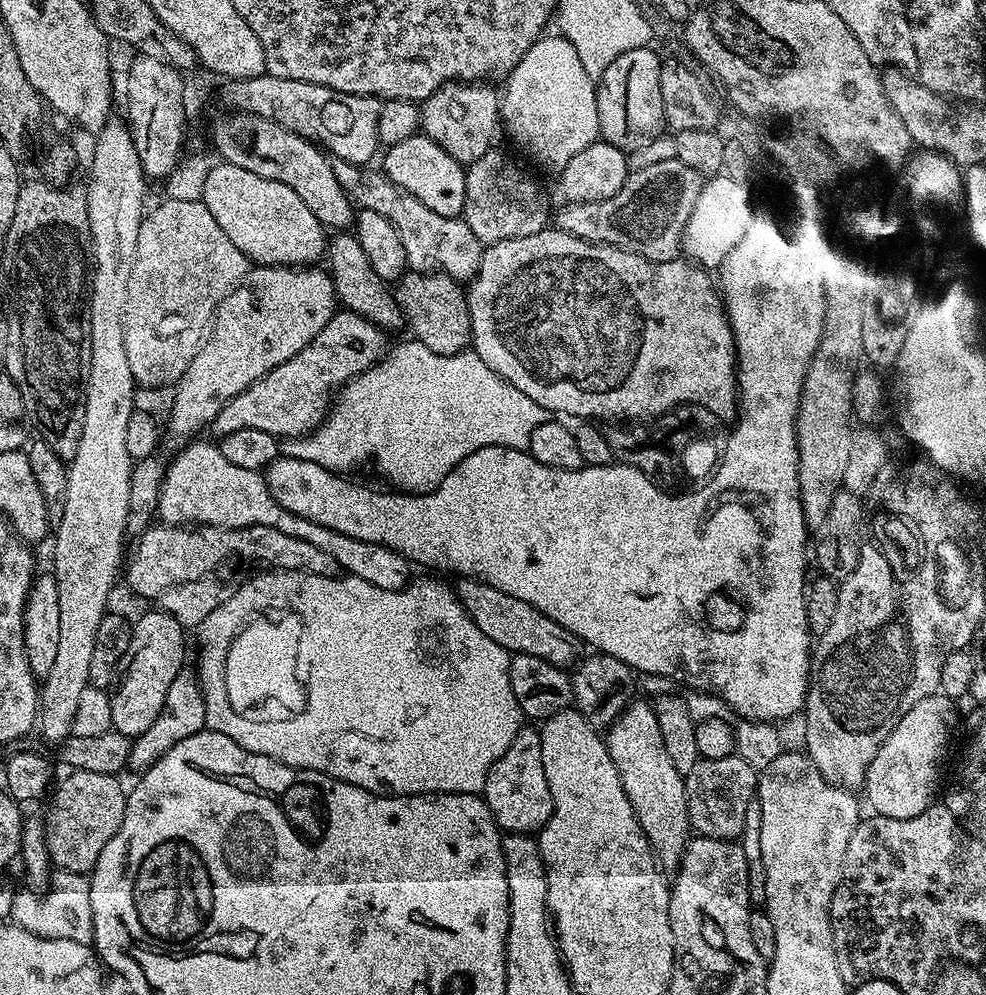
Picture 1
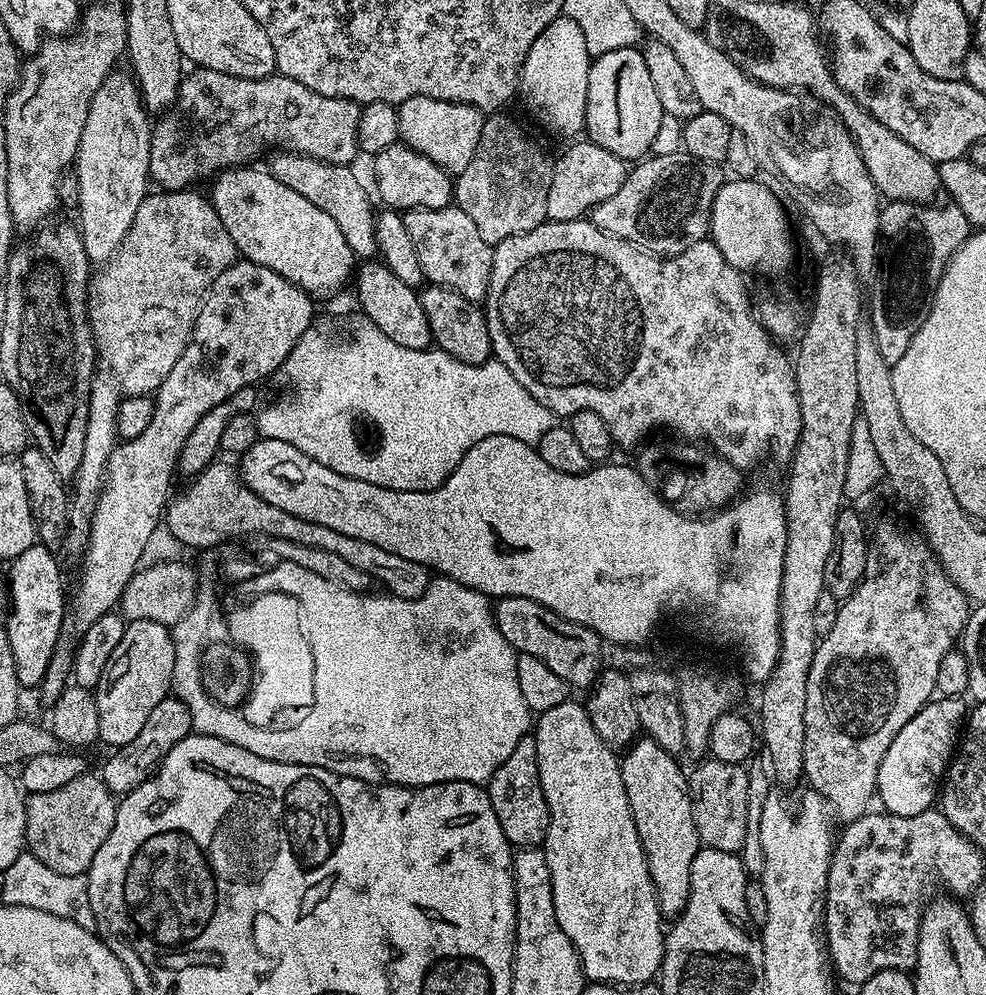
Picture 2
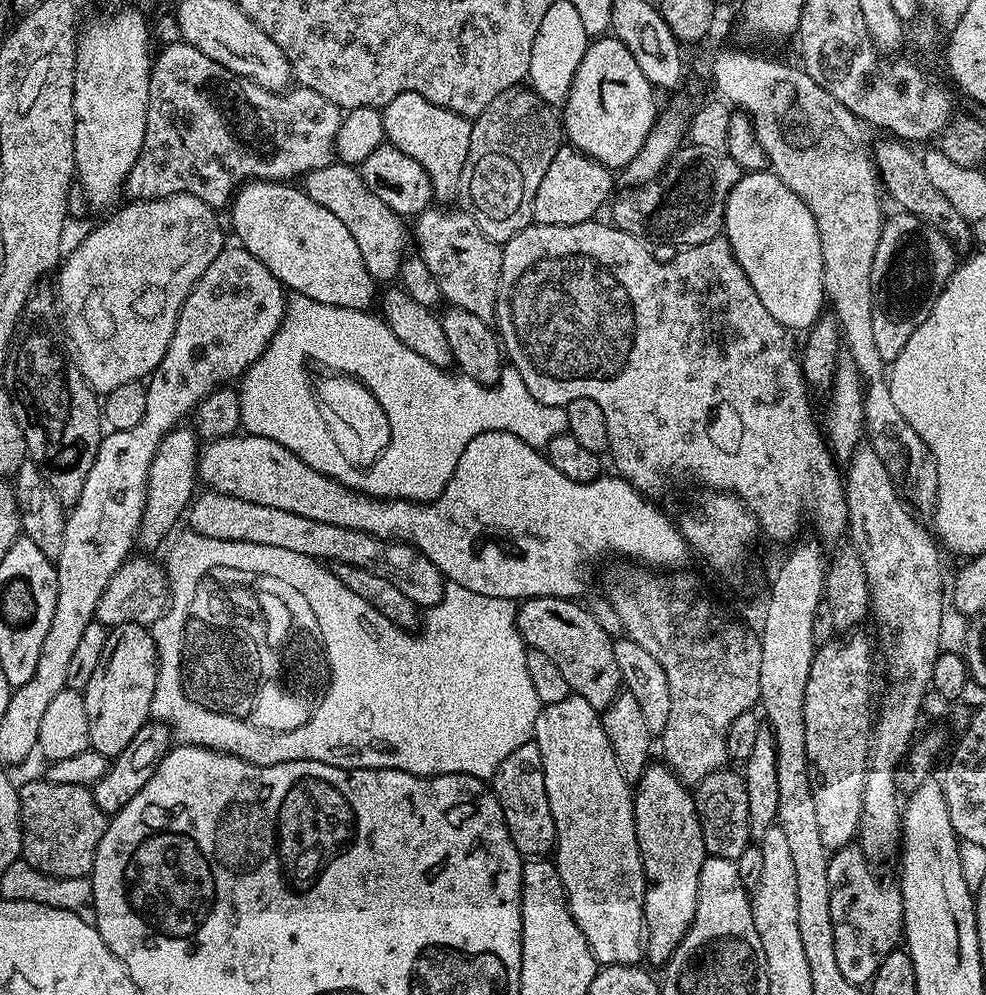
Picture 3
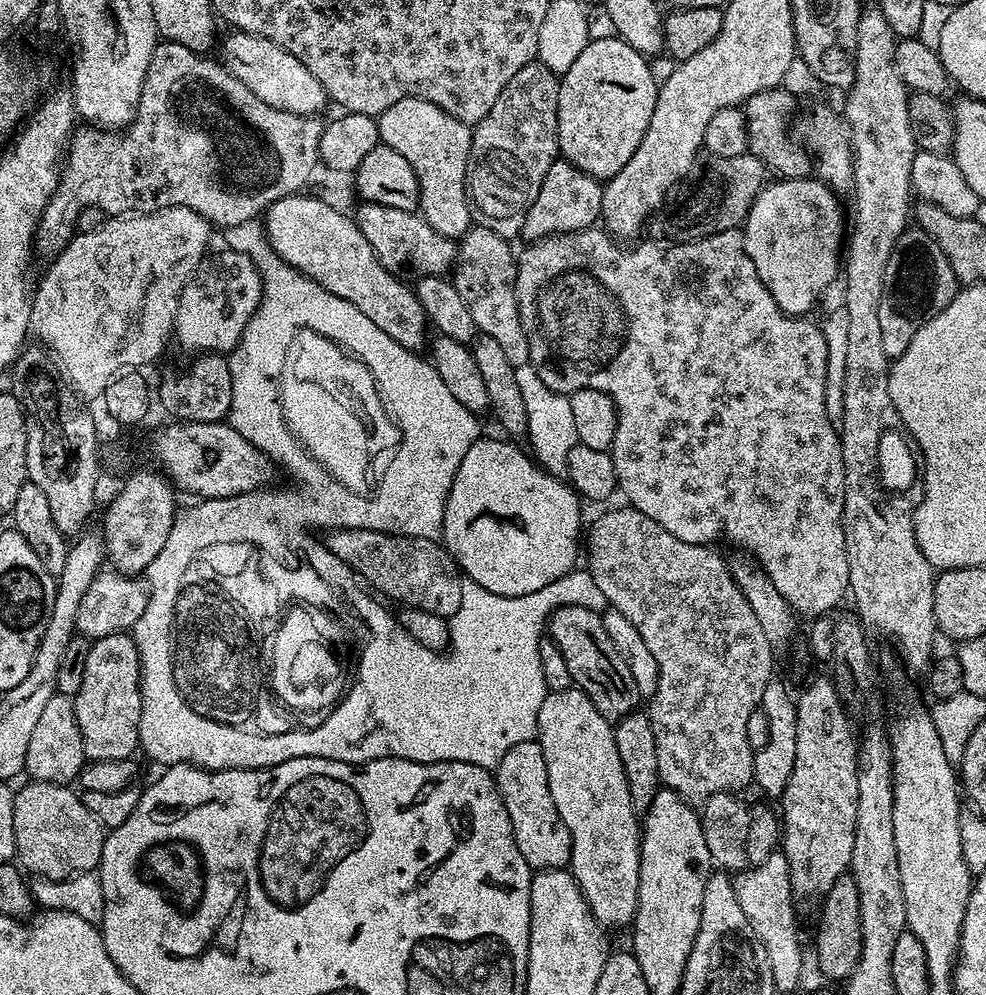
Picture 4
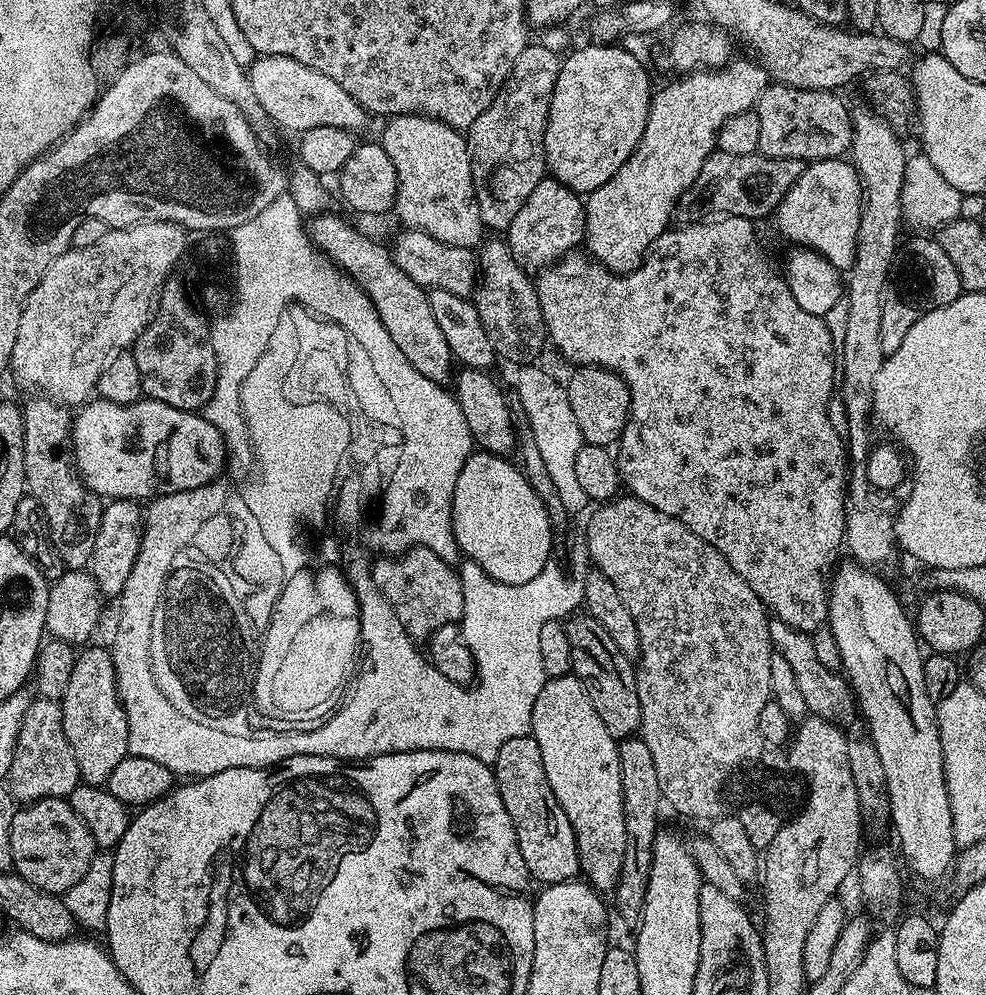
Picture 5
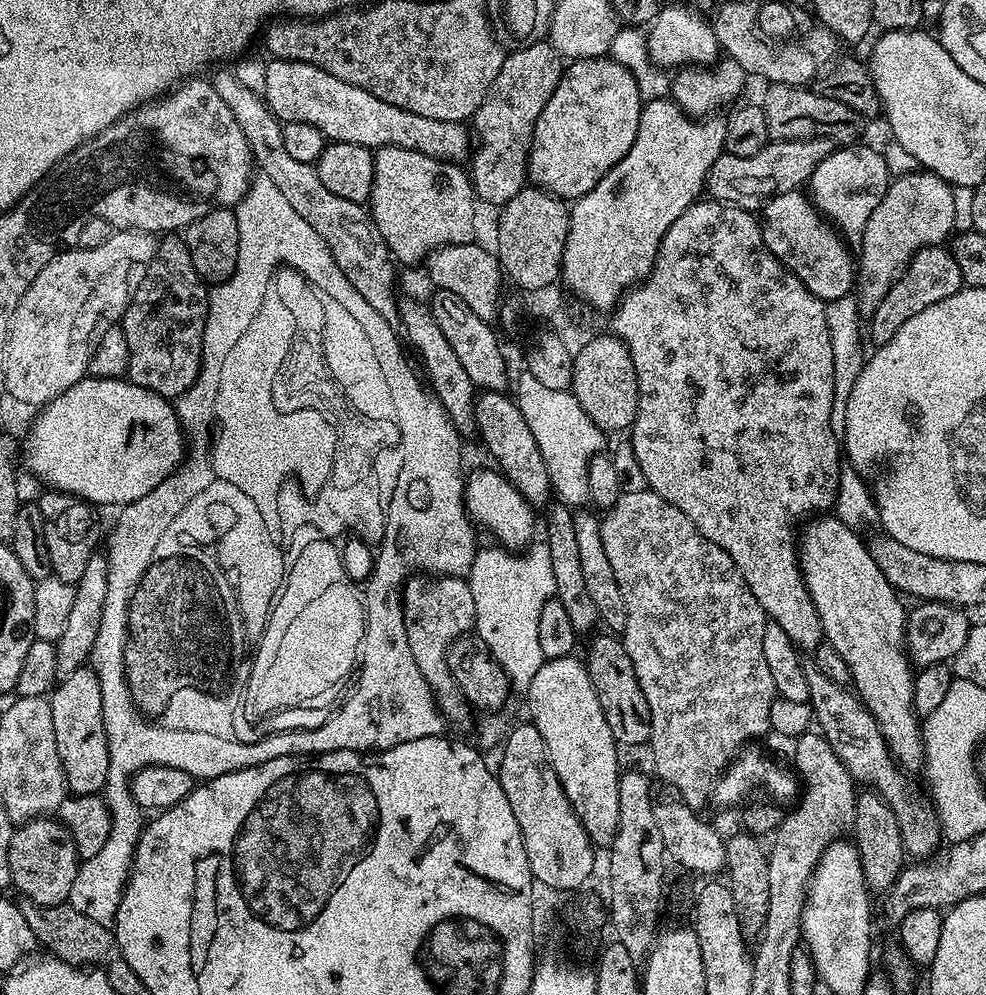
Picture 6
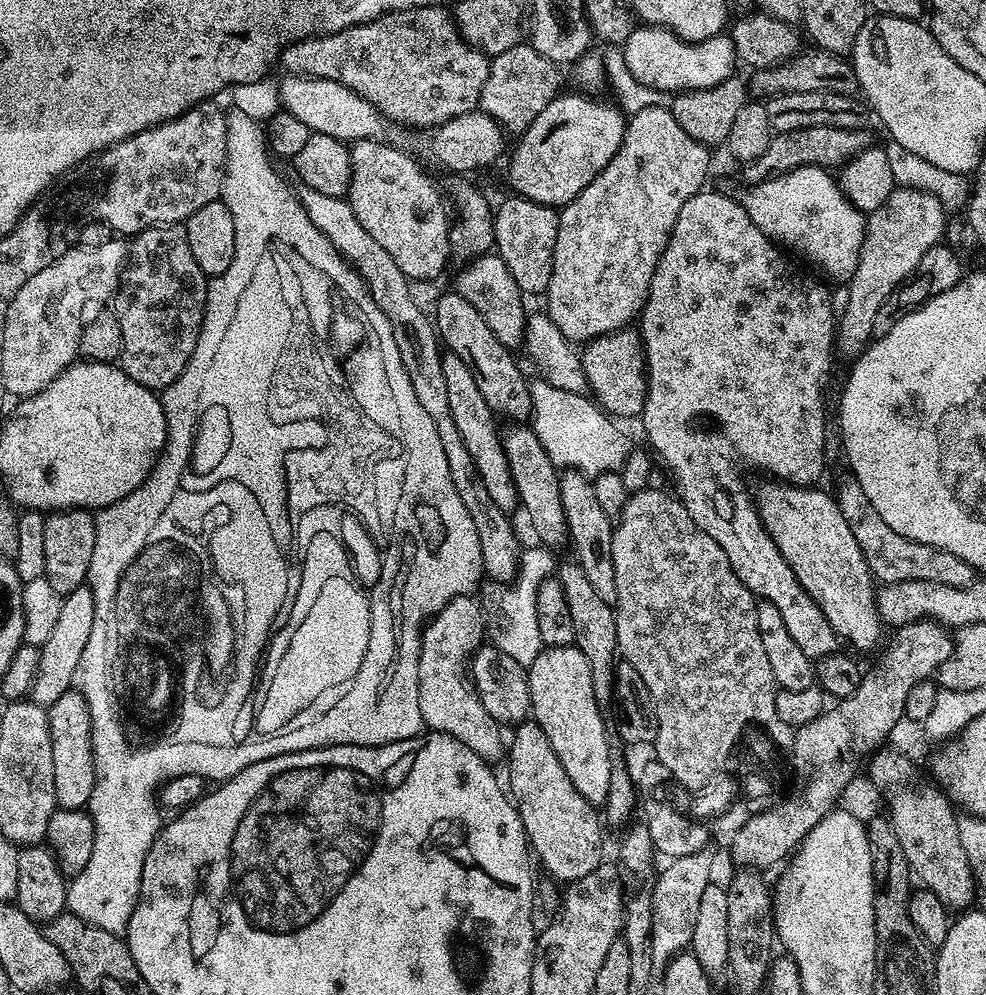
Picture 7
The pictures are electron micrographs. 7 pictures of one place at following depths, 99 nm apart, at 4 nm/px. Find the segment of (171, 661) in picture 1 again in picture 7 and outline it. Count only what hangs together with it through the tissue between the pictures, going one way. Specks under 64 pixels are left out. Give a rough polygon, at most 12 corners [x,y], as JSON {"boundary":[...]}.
{"boundary":[[84,696],[46,709],[57,808],[87,805],[96,771]]}

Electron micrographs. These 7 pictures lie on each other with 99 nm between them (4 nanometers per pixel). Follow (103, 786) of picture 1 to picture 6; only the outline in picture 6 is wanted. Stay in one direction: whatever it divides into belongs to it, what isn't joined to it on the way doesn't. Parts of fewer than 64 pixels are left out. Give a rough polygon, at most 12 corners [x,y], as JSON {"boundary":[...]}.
{"boundary":[[59,819],[10,838],[12,888],[40,908],[67,901],[81,863]]}

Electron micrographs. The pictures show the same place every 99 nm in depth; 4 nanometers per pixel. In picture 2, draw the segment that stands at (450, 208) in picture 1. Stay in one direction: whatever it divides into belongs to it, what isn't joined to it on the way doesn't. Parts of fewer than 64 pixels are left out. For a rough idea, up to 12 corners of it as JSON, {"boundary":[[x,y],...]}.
{"boundary":[[397,142],[375,153],[381,205],[446,208],[454,180]]}

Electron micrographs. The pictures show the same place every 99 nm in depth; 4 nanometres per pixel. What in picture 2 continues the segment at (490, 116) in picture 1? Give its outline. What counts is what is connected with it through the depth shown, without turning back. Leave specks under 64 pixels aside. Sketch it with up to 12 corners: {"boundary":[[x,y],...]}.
{"boundary":[[406,98],[400,140],[449,174],[470,166],[485,113]]}

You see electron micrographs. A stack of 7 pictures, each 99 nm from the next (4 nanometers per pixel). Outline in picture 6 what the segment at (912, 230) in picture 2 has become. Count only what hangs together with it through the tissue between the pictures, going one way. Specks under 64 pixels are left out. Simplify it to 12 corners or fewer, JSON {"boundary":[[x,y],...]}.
{"boundary":[[947,247],[918,249],[870,314],[873,345],[960,291]]}

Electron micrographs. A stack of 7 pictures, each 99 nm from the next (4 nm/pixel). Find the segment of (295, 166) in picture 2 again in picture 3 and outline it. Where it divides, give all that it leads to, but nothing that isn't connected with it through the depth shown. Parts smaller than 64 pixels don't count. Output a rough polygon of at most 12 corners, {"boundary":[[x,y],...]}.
{"boundary":[[333,162],[303,177],[307,196],[350,230],[377,282],[395,281],[409,225]]}

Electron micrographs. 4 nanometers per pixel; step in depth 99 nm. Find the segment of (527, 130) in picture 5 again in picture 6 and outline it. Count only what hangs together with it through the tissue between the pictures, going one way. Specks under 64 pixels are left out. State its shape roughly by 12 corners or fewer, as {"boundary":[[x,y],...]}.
{"boundary":[[551,43],[505,55],[474,117],[483,203],[525,188],[561,75]]}

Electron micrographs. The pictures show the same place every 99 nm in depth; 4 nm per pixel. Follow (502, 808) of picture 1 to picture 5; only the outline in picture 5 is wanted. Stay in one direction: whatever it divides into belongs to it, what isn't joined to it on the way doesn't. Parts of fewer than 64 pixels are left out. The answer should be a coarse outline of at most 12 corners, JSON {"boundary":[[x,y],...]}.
{"boundary":[[530,734],[494,771],[529,877],[577,879],[574,830]]}

